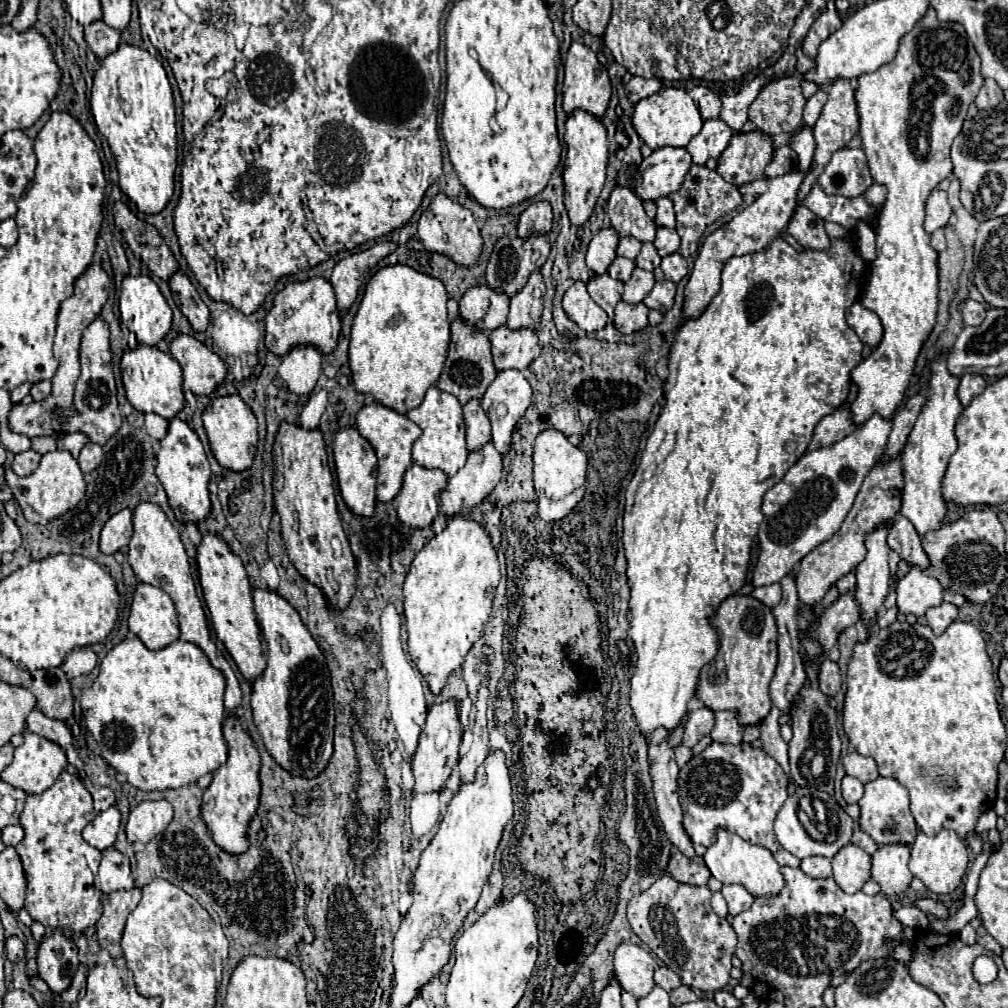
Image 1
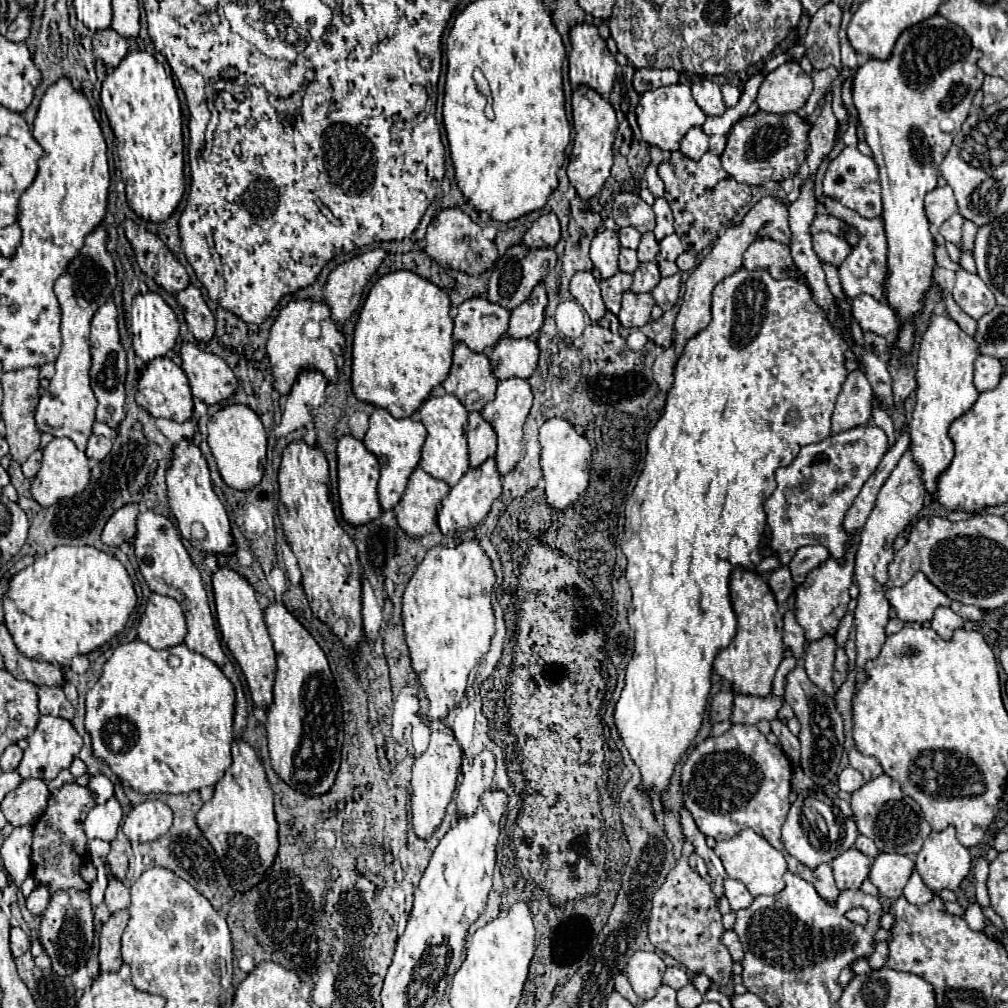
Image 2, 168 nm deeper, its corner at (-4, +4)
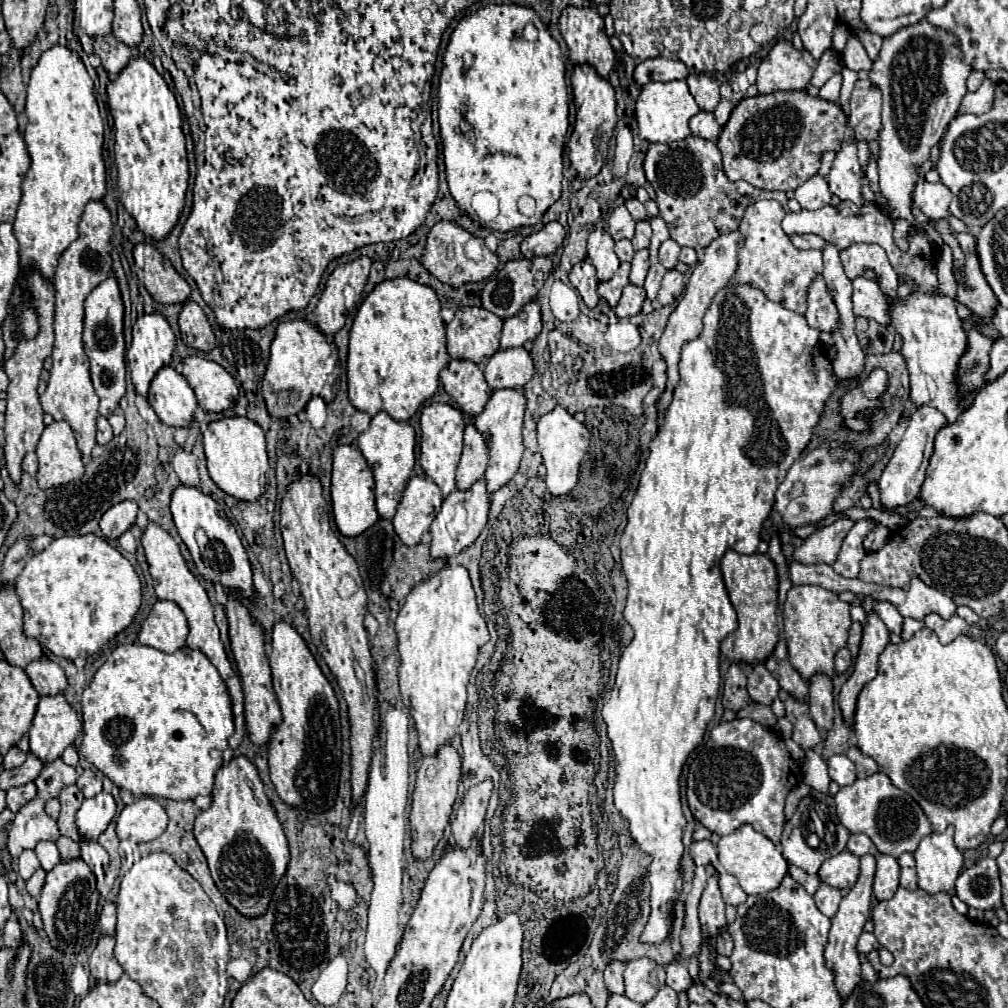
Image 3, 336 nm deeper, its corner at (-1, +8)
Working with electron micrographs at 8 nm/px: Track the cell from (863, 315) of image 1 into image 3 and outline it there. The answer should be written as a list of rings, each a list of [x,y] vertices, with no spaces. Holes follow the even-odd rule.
[[[864,276],[854,278],[852,284],[854,284],[854,296],[852,296],[854,314],[878,320],[882,326],[888,326],[890,324],[888,302],[884,300],[880,286],[872,280],[866,280]]]

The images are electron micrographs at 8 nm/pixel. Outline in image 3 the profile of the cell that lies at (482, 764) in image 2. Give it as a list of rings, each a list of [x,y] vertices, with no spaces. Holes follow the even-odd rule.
[[[488,780],[466,790],[466,802],[462,802],[462,808],[458,808],[456,818],[452,820],[452,834],[458,848],[468,848],[470,842],[482,832],[490,794],[492,782]]]

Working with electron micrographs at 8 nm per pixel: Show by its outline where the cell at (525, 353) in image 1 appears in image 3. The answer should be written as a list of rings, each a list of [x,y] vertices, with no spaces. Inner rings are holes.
[[[524,348],[498,350],[484,366],[484,378],[492,390],[522,388],[534,374],[530,352]]]

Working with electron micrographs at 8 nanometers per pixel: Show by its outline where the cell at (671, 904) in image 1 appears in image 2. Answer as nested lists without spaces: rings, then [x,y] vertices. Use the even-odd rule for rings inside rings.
[[[685,841],[682,849],[682,855],[685,858],[681,858],[677,862],[677,866],[667,874],[667,880],[665,884],[655,892],[653,896],[653,904],[651,904],[651,912],[649,912],[649,940],[655,948],[659,948],[661,952],[673,956],[677,962],[681,962],[691,974],[705,974],[709,976],[709,980],[717,986],[725,986],[729,980],[731,980],[731,968],[733,968],[733,960],[729,956],[729,950],[723,946],[721,942],[721,936],[725,934],[725,928],[723,928],[723,922],[721,922],[721,912],[717,910],[717,898],[711,890],[711,886],[697,874],[689,868],[687,864],[687,858],[694,852],[694,846]]]

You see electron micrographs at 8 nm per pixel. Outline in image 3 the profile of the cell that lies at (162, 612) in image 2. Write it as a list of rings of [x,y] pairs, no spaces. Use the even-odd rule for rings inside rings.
[[[160,600],[144,620],[138,640],[144,646],[152,646],[160,652],[172,654],[186,646],[186,636],[188,622],[184,612],[174,602]]]

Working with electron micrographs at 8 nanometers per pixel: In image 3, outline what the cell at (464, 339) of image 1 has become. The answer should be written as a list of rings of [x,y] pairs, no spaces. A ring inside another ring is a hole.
[[[450,360],[440,372],[440,382],[454,402],[470,416],[478,416],[492,394],[480,368],[468,360]]]

